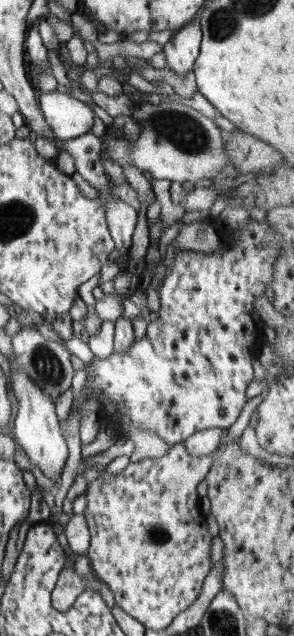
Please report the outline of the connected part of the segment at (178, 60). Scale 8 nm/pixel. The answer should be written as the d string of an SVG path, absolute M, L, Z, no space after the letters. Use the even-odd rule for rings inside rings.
M187 24L176 30L170 41L164 44L163 52L167 66L175 73L177 79L185 77L194 70L203 34L200 26Z

